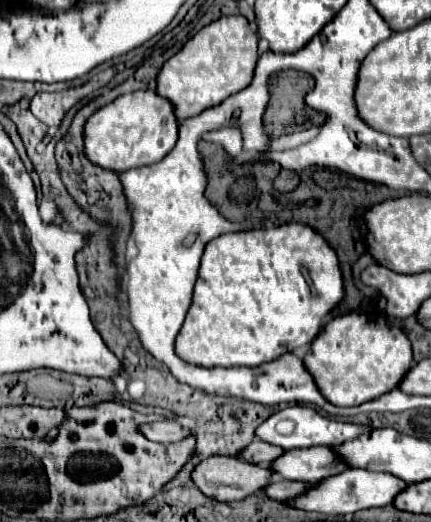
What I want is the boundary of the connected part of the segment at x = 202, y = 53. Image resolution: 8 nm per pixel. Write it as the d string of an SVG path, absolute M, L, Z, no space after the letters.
M221 16L201 28L171 60L165 62L157 78L157 92L175 104L179 120L197 116L251 84L259 56L257 44L257 30L249 26L245 16Z

